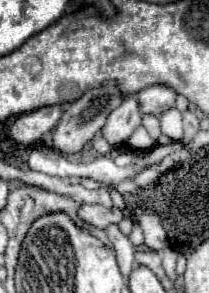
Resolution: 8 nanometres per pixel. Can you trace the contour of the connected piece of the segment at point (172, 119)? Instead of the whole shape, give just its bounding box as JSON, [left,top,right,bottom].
[160,109,184,139]

